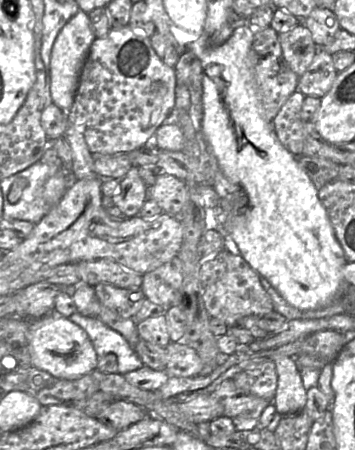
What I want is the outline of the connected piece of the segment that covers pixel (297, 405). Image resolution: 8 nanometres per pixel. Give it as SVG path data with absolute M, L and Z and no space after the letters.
M274 356L277 371L277 389L272 403L281 415L292 415L303 410L306 390L293 357Z

